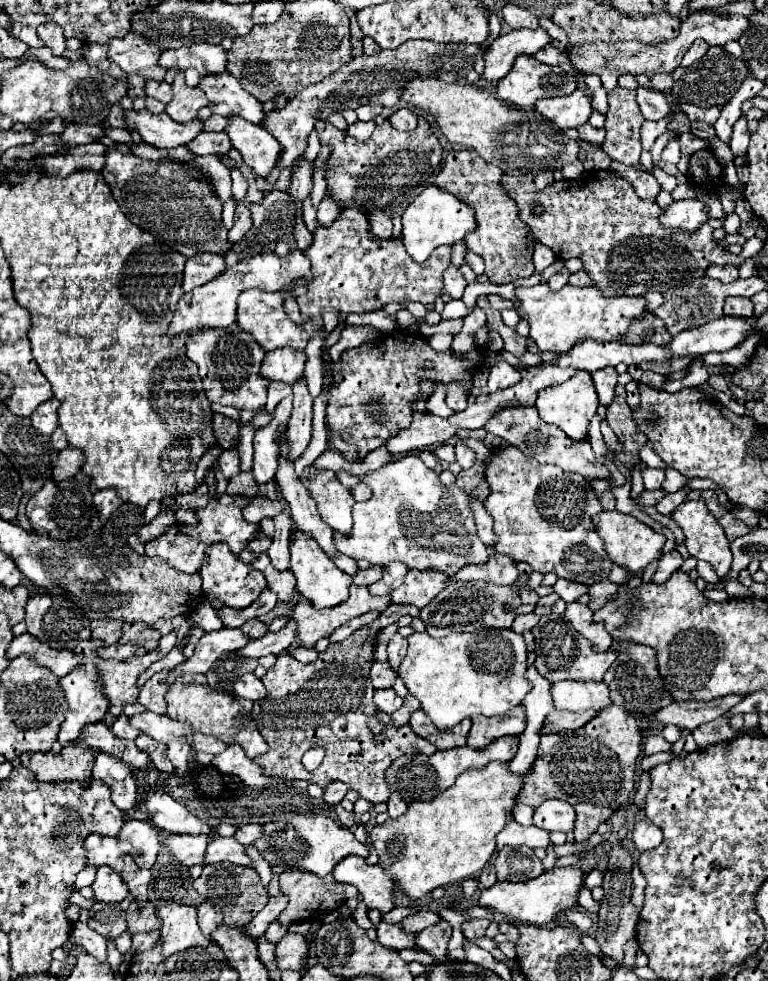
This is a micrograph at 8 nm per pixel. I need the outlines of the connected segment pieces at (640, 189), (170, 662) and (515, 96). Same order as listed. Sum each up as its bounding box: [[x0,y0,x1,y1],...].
[[611,164,661,200],[137,647,187,689],[497,54,577,108]]

